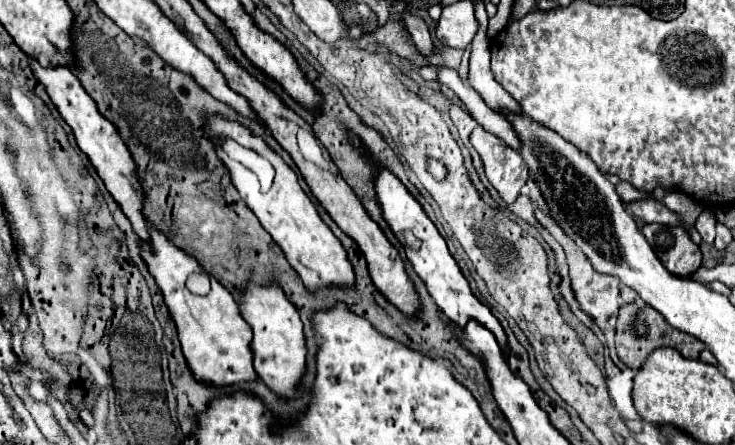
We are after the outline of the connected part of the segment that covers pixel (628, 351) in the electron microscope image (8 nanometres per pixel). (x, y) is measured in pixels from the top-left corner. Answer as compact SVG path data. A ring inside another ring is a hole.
M636 298L632 304L624 304L618 312L618 324L616 324L616 352L618 358L632 370L640 370L642 364L646 362L646 358L650 356L650 352L654 352L656 348L676 348L680 350L686 358L698 360L700 352L704 350L704 344L700 344L700 340L696 340L694 336L688 336L684 332L678 332L676 328L672 328L664 316L660 316L660 312L656 312L652 306L648 306L642 298Z

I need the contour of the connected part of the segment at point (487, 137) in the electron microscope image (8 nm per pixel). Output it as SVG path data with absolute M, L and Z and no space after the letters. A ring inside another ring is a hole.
M482 126L472 130L470 142L484 162L488 182L500 192L506 204L512 204L528 180L528 168L522 156Z

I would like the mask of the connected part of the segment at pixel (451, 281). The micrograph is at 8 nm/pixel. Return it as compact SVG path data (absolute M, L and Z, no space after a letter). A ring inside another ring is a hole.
M380 170L378 176L376 176L376 196L378 196L378 202L380 202L380 206L382 206L382 212L384 212L386 222L390 224L390 228L392 228L392 232L398 236L398 240L404 244L408 260L412 262L416 274L426 282L428 292L432 294L432 298L434 298L434 302L438 304L438 308L442 310L442 314L444 314L446 318L450 318L458 328L460 328L460 326L466 326L470 320L478 320L484 328L488 328L488 330L496 336L496 340L498 340L498 344L500 344L504 356L508 356L510 348L508 348L508 340L506 340L504 328L500 326L498 318L490 312L490 308L488 308L486 304L482 304L482 302L472 294L472 290L470 290L470 286L468 286L468 280L462 276L462 272L460 272L456 260L454 260L452 254L448 252L446 240L440 236L440 232L436 230L436 226L432 224L432 220L424 214L422 206L414 200L414 196L406 190L406 186L404 186L392 172ZM406 230L410 230L410 232L414 234L414 238L420 242L420 248L418 248L418 250L414 250L414 248L410 248L410 246L406 244L406 240L404 240L404 232L406 232Z

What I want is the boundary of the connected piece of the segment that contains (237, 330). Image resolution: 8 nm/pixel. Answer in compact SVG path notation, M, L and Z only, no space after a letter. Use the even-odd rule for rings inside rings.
M152 226L150 234L150 244L154 252L150 252L146 244L140 244L142 258L146 260L156 284L160 286L164 302L170 308L172 320L176 322L182 352L192 376L196 376L196 380L200 380L202 384L216 388L258 380L258 374L252 368L252 330L246 324L246 320L242 320L232 294L214 278L212 288L206 296L192 294L186 288L186 280L190 274L202 272L202 266L192 256L176 248L158 228Z

